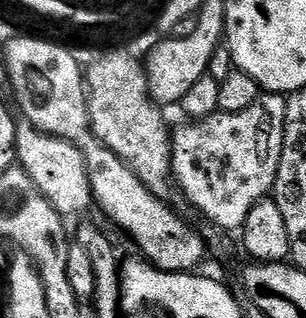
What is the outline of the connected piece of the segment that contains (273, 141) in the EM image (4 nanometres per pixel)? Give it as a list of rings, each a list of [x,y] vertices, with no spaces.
[[[261,94],[254,102],[254,106],[250,106],[250,110],[238,110],[238,114],[230,114],[229,112],[216,111],[214,115],[206,117],[205,120],[194,120],[191,122],[184,122],[180,129],[171,133],[172,144],[172,178],[178,189],[181,197],[185,196],[198,211],[200,216],[205,220],[217,223],[229,230],[243,229],[246,222],[246,214],[250,214],[250,210],[259,202],[265,199],[275,189],[276,175],[278,174],[278,166],[282,158],[282,146],[284,145],[284,123],[286,122],[286,106],[287,99],[280,94]]]

